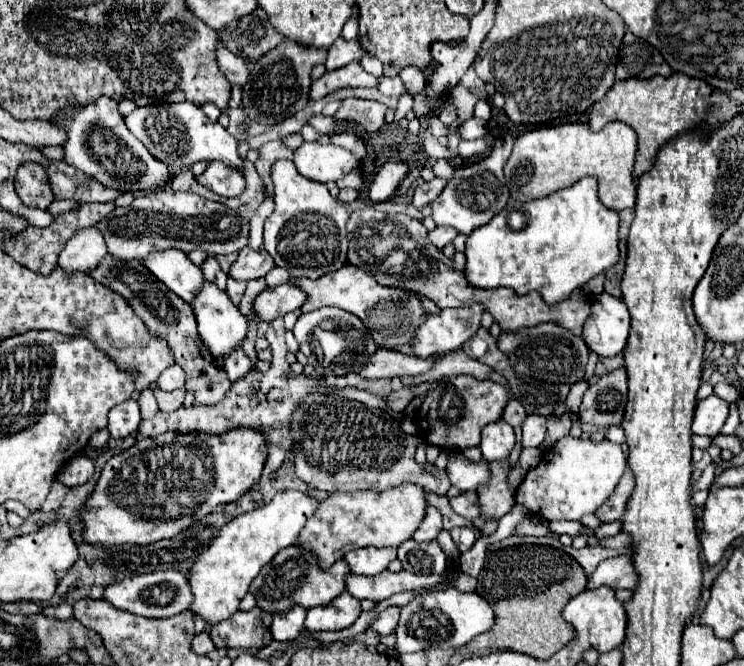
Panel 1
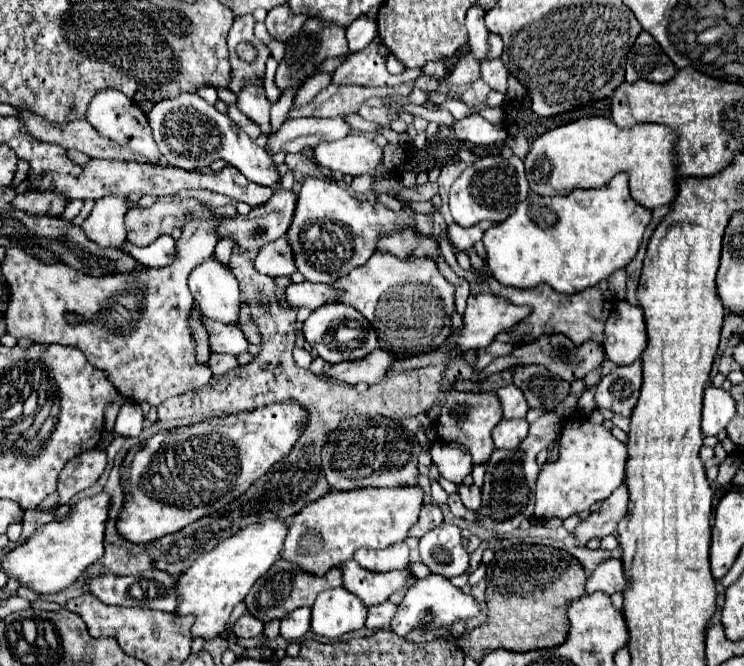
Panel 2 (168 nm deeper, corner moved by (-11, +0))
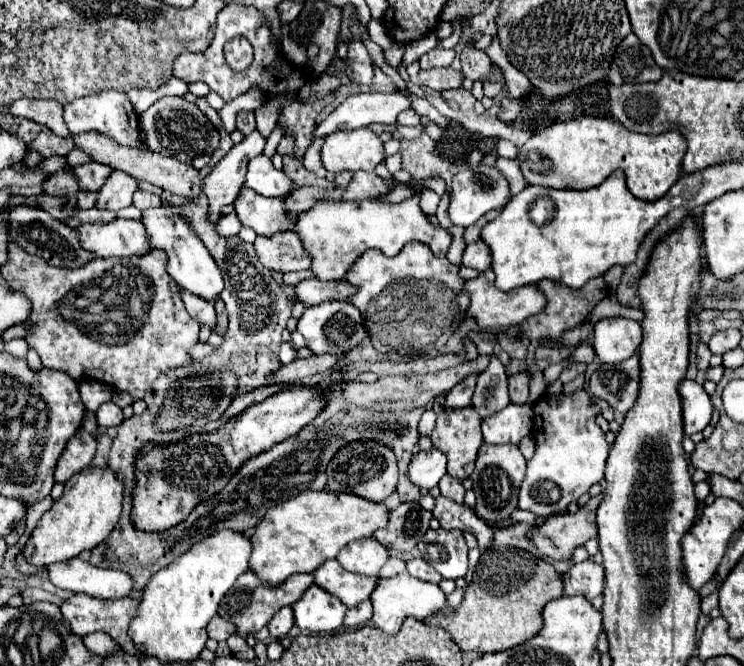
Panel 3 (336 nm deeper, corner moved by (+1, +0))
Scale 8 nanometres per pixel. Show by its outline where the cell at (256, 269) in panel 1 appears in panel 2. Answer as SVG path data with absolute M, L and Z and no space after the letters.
M280 238L276 242L266 244L254 262L256 272L266 274L266 276L290 276L292 272L296 272L296 264L292 258L292 250L288 246L286 238Z

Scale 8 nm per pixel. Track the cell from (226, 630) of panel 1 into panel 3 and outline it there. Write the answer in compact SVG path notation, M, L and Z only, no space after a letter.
M212 618L212 622L208 622L208 636L214 640L226 640L228 636L236 634L236 626L232 626L230 622L222 620L222 618Z

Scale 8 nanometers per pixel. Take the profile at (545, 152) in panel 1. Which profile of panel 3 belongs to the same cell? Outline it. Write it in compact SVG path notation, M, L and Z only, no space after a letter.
M582 116L582 118L576 118L576 120L568 120L568 122L556 122L556 124L548 126L546 130L540 130L538 134L534 134L520 148L518 162L520 162L522 174L524 174L528 184L540 184L540 186L546 186L546 188L574 188L574 190L600 186L608 178L608 174L622 168L626 172L628 190L636 198L658 200L680 178L680 166L682 166L684 154L686 154L686 140L680 134L680 130L676 130L676 128L666 130L658 136L650 136L650 134L630 132L628 128L624 128L620 122L616 122L612 118Z

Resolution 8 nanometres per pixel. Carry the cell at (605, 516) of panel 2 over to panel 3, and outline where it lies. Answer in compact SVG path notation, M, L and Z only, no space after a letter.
M602 494L592 496L574 514L554 514L532 530L532 542L540 554L552 560L570 560L578 546L584 546L598 534L596 508Z

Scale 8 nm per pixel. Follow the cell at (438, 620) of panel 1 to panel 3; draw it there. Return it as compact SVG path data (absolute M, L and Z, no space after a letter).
M408 572L404 574L396 574L396 576L390 576L390 578L382 578L378 576L376 578L376 588L374 592L370 594L370 600L372 600L372 608L374 608L374 614L372 614L372 622L384 632L384 634L398 634L404 618L412 616L416 620L424 620L426 616L430 616L432 612L440 610L444 604L446 604L446 596L444 592L438 588L438 584L430 584L430 582L424 582L424 580L416 580L412 578Z

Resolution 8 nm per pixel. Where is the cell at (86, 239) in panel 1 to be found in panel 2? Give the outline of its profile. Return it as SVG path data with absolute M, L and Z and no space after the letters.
M120 196L100 198L94 204L90 216L84 220L82 230L98 246L122 248L122 242L126 240L126 228L124 228L126 212L128 212L126 198Z

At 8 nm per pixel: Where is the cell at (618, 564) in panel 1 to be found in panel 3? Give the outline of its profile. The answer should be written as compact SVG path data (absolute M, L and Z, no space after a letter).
M586 560L582 564L572 564L562 580L566 596L584 596L592 600L594 596L602 594L604 568L594 560Z

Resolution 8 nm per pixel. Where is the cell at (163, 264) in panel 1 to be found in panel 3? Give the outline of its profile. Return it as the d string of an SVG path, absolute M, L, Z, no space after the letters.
M114 218L108 224L78 224L76 234L84 250L90 250L90 254L98 258L132 256L150 250L146 242L146 230L138 220Z

